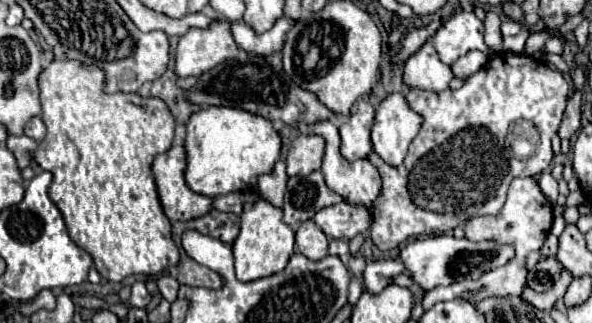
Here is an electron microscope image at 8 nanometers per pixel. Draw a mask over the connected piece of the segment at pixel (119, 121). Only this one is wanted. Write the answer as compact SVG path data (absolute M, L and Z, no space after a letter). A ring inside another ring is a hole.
M53 60L39 74L43 122L47 126L45 140L37 146L35 162L53 174L49 198L61 210L71 240L85 248L95 262L97 272L121 282L129 274L157 276L179 262L179 250L171 238L171 224L161 210L151 162L157 154L171 148L175 136L175 118L167 104L159 98L143 98L139 94L105 94L105 72L97 66L81 66L73 60Z

